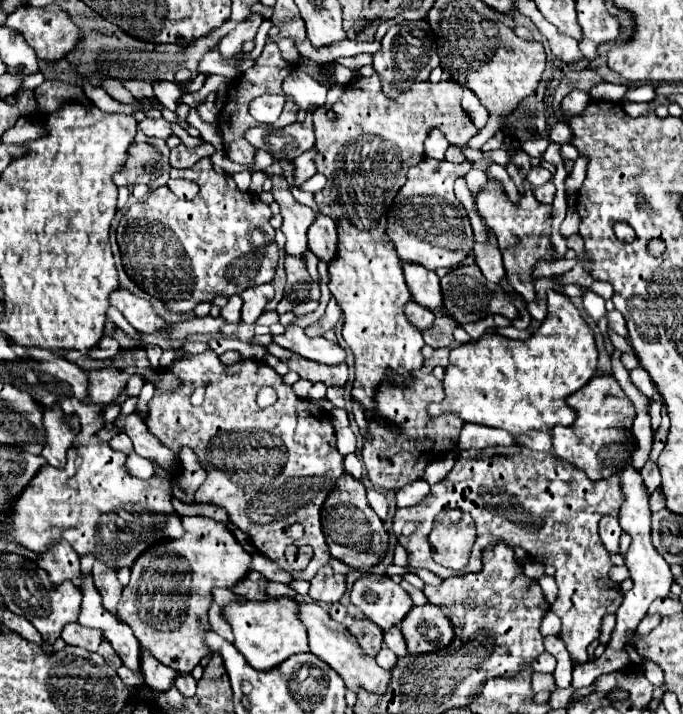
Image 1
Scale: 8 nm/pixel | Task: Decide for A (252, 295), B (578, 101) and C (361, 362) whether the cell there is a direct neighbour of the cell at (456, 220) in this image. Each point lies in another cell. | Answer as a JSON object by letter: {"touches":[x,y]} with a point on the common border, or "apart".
{"A":"apart","B":"apart","C":{"touches":[387,233]}}

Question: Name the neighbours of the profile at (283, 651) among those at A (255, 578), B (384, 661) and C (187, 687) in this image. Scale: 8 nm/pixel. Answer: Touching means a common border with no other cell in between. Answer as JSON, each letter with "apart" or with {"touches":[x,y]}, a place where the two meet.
{"A":{"touches":[257,598]},"B":"apart","C":"apart"}

